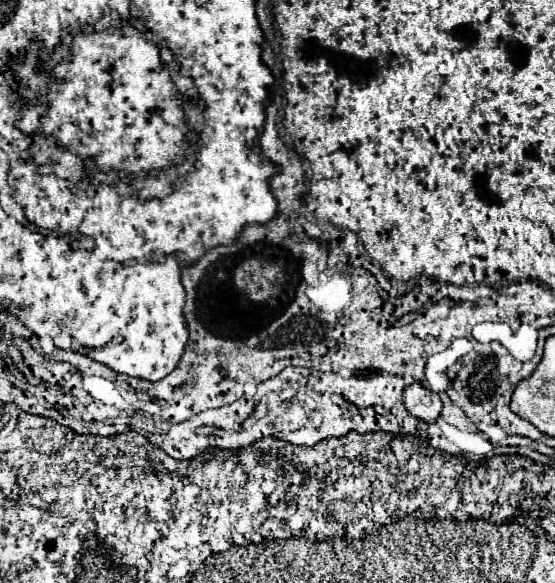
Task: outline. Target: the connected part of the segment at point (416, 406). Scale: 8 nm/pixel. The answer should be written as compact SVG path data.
M415 382L413 386L405 388L405 408L411 416L423 422L435 422L441 414L441 398L437 392Z

